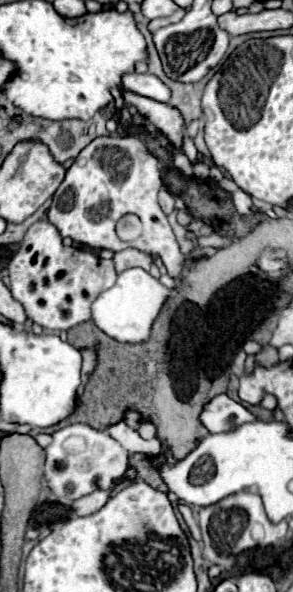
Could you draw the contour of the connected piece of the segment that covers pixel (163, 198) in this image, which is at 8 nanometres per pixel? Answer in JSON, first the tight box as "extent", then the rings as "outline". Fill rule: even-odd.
{"extent":[158,188,174,214],"outline":[[[160,188],[158,202],[160,202],[160,206],[162,206],[162,210],[164,210],[166,214],[170,214],[170,212],[174,210],[174,196],[172,196],[166,188]]]}

